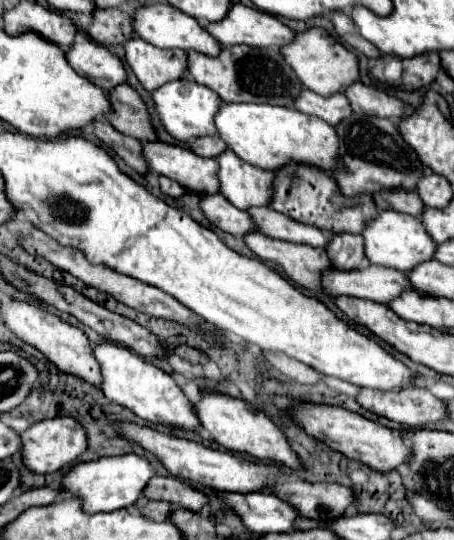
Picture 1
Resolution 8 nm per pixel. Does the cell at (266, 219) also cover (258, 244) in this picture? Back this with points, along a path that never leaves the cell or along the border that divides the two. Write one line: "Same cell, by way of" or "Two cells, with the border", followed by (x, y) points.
Two cells, with the border (256, 231), (261, 232), (261, 234), (264, 234), (265, 236), (269, 236), (269, 238), (285, 240), (285, 242), (308, 244), (309, 246), (325, 248)

